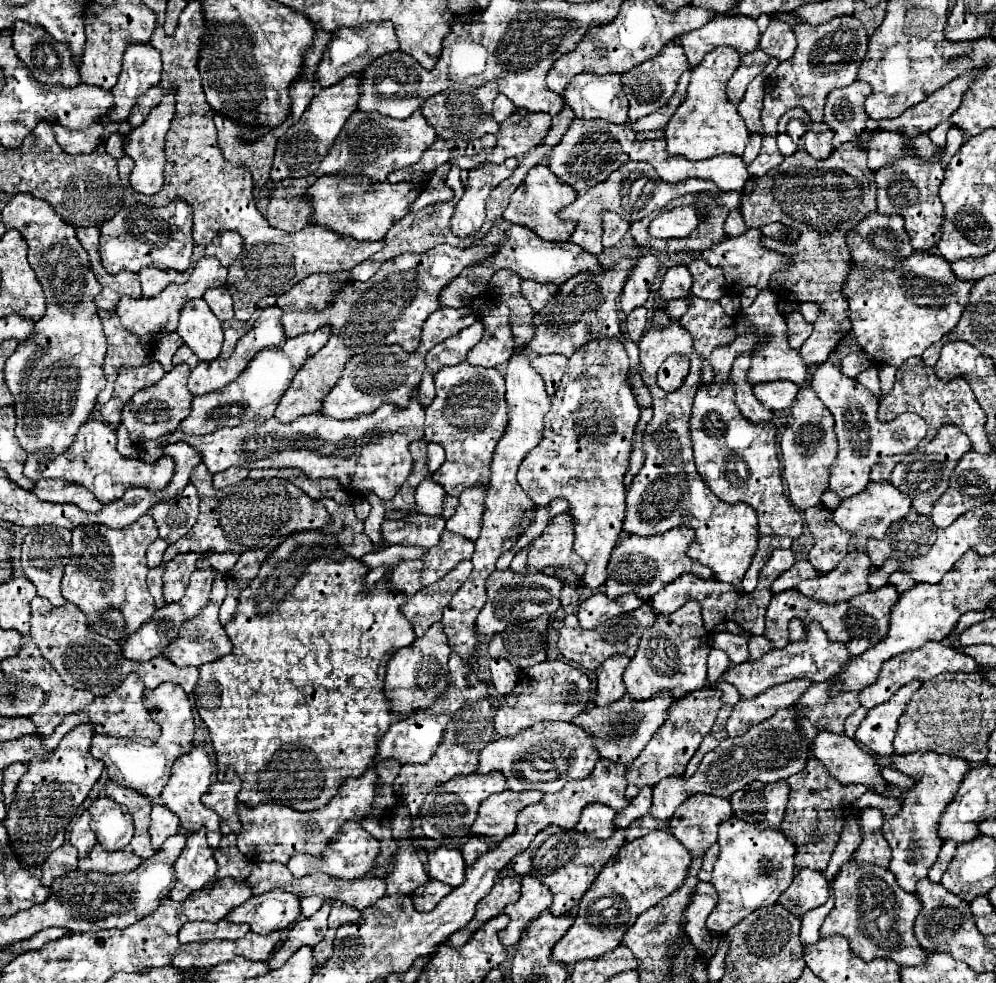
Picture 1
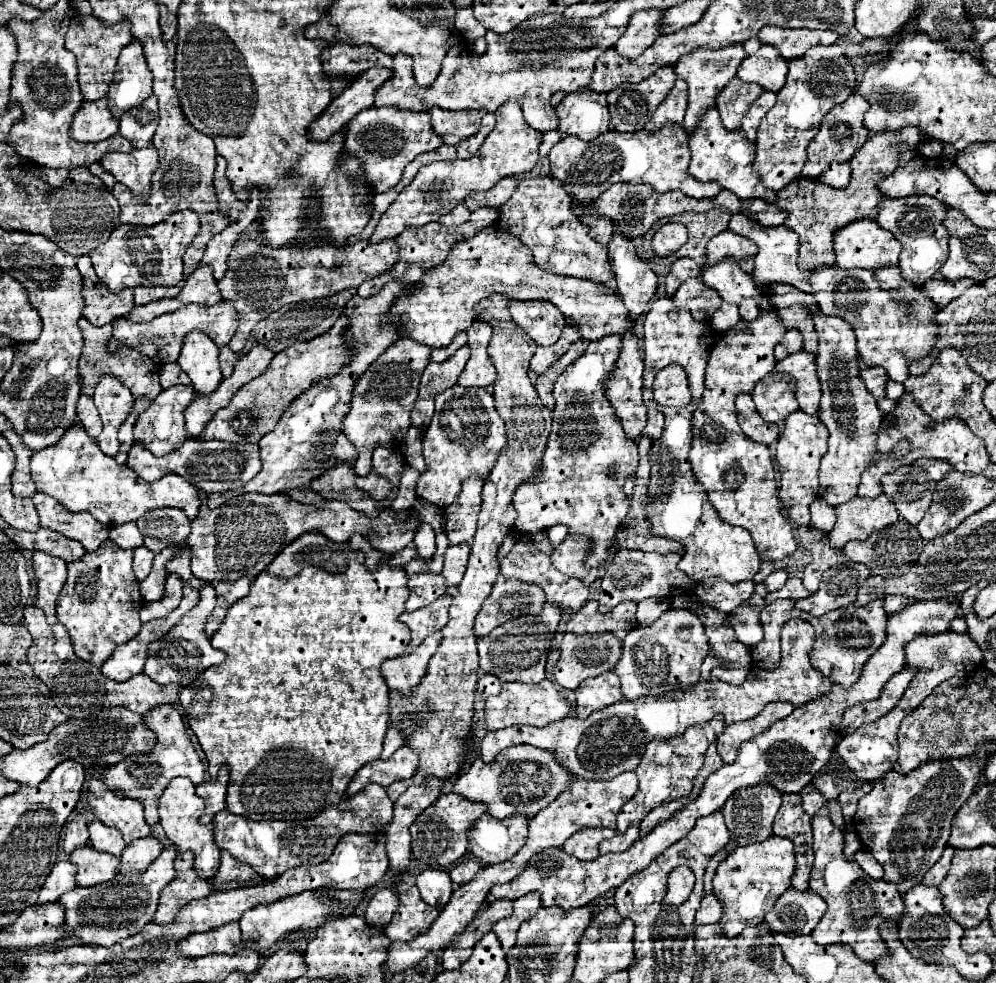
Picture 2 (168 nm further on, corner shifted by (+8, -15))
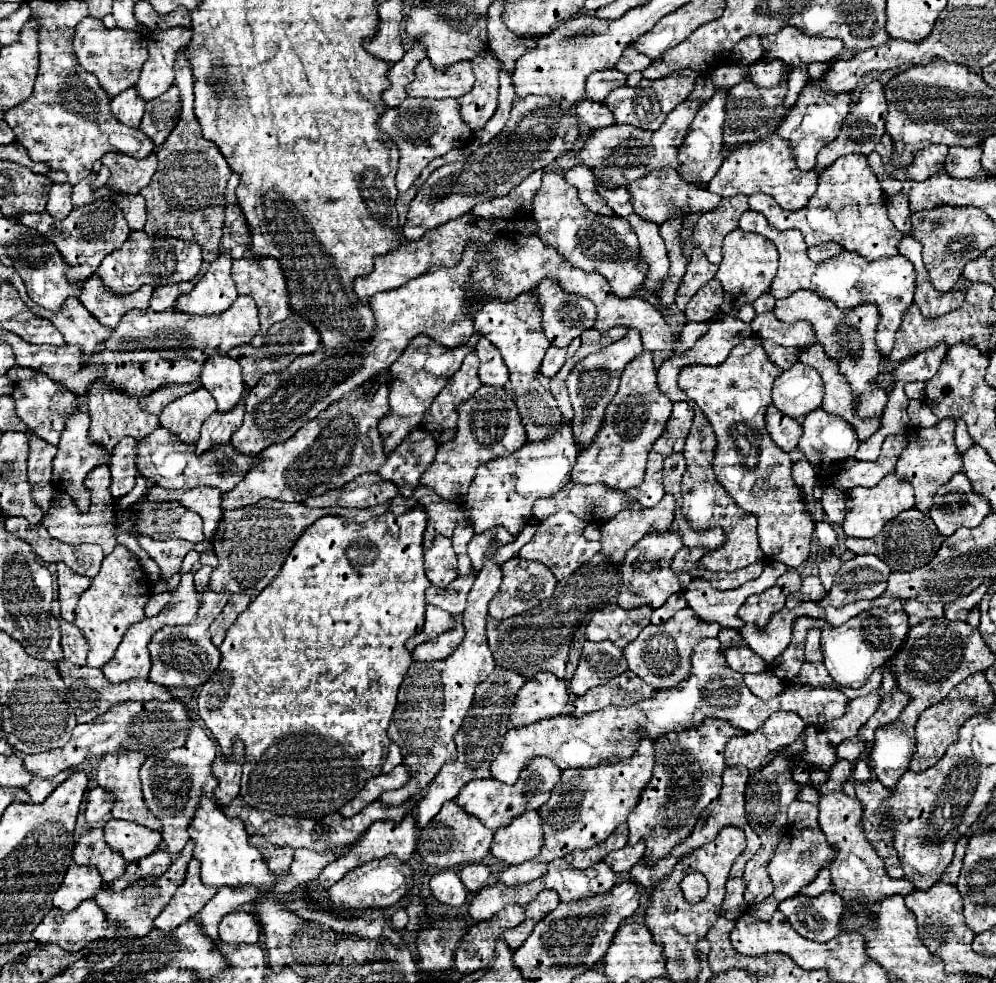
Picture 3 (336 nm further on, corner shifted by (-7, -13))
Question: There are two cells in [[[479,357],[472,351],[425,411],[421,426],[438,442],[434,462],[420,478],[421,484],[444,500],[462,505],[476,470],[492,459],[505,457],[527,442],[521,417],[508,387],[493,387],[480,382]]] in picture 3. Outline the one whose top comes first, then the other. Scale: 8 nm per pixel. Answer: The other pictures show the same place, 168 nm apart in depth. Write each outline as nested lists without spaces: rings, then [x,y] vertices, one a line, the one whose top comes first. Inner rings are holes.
[[[472,351],[462,361],[462,365],[432,401],[430,408],[425,411],[421,426],[428,430],[438,444],[453,439],[457,427],[457,410],[462,401],[468,399],[480,388],[479,357]]]
[[[481,385],[476,393],[460,403],[457,414],[453,439],[438,444],[434,462],[420,481],[424,487],[428,487],[427,489],[434,491],[444,500],[453,500],[462,505],[480,465],[520,449],[527,442],[527,435],[508,387]]]

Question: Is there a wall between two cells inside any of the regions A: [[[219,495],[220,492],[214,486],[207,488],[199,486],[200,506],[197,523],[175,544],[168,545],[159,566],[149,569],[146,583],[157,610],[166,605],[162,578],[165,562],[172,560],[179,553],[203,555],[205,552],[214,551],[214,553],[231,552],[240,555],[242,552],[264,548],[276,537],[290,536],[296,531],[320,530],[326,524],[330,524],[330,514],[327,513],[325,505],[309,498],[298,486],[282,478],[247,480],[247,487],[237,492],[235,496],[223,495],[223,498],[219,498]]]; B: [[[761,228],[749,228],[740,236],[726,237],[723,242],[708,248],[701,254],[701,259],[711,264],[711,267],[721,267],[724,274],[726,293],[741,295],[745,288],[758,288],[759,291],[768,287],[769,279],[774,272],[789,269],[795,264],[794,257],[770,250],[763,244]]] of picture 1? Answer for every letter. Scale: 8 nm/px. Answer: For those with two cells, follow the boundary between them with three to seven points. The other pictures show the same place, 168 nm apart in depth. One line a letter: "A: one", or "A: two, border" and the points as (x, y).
A: one
B: one

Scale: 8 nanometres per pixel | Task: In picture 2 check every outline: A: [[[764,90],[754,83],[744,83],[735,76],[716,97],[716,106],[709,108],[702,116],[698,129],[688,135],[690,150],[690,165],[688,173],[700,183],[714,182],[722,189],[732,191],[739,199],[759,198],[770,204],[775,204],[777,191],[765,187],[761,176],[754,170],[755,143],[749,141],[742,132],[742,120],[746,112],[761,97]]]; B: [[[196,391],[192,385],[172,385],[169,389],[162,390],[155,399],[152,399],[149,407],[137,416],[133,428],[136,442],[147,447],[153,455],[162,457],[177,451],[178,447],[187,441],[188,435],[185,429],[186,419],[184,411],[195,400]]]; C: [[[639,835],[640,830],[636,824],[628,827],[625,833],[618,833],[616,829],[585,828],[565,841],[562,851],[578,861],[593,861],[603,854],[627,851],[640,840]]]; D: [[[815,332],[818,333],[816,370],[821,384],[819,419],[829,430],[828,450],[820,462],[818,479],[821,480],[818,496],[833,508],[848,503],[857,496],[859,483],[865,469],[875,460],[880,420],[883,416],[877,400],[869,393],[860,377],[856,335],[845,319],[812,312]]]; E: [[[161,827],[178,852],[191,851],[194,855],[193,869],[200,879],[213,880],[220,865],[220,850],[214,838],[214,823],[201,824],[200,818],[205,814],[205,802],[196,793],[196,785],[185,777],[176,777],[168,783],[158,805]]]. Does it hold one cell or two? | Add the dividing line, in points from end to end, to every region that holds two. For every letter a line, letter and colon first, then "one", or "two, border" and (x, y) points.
A: two, border (716, 105), (716, 110), (722, 124), (728, 130), (740, 130)
B: one
C: two, border (617, 833), (605, 839), (597, 847), (600, 854)
D: one
E: one

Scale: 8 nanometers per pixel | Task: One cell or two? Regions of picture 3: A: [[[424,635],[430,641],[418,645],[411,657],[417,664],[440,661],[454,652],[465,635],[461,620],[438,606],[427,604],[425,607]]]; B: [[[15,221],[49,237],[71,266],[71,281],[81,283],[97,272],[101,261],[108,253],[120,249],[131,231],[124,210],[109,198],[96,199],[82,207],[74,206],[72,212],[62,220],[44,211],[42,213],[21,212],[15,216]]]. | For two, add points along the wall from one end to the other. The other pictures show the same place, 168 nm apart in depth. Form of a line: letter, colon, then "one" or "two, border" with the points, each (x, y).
A: two, border (458, 618), (450, 629), (432, 638)
B: one

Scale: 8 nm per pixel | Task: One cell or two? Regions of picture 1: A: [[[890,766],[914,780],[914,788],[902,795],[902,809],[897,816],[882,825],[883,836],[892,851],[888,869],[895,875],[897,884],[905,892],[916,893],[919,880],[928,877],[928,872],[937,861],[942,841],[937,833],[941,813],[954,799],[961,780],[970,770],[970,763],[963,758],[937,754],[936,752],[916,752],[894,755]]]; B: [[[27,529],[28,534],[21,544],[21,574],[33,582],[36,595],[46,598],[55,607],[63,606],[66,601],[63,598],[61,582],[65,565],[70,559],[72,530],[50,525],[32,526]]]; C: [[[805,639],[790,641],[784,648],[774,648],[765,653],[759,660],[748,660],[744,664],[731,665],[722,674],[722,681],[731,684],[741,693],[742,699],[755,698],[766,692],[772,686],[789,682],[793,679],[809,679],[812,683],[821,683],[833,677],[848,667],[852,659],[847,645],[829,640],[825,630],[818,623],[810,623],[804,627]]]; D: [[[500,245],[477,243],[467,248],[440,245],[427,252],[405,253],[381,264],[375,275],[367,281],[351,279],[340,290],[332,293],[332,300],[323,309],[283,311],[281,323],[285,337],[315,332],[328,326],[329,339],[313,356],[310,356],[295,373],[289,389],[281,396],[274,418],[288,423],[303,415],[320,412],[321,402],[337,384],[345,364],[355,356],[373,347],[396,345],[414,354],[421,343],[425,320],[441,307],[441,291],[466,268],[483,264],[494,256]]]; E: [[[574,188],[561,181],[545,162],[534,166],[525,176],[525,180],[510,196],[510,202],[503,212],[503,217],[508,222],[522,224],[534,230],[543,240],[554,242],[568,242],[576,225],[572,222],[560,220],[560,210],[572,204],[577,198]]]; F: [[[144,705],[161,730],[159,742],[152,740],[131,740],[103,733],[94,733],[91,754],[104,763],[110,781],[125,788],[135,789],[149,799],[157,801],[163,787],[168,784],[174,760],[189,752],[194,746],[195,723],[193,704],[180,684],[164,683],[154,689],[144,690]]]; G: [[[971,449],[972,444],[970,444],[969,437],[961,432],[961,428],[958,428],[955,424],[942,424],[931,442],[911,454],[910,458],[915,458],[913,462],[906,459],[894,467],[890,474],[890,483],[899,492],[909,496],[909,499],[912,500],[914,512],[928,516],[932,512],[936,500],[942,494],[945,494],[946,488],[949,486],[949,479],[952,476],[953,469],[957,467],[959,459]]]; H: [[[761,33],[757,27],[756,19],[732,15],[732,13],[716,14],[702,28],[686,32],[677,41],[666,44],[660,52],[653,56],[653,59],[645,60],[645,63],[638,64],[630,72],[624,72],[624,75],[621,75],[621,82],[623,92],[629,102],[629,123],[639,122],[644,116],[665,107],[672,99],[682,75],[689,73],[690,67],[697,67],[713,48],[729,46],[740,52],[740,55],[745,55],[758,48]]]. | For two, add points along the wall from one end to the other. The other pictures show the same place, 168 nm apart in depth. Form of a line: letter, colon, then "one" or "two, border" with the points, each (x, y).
A: one
B: one
C: one
D: one
E: one
F: one
G: one
H: two, border (676, 41), (684, 50), (690, 66)

